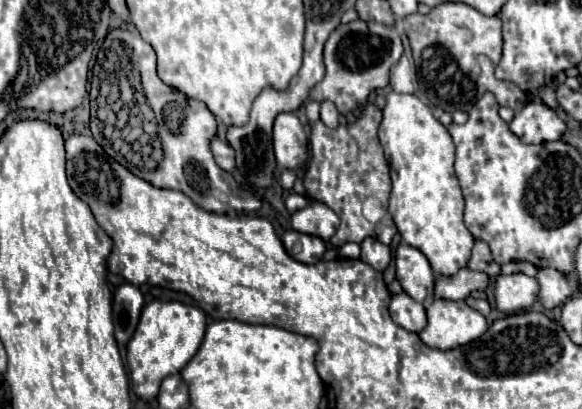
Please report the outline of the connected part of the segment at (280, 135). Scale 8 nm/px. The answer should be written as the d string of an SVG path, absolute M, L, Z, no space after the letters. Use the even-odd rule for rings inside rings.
M282 112L274 120L272 130L276 162L282 168L302 168L308 160L308 138L294 112Z

